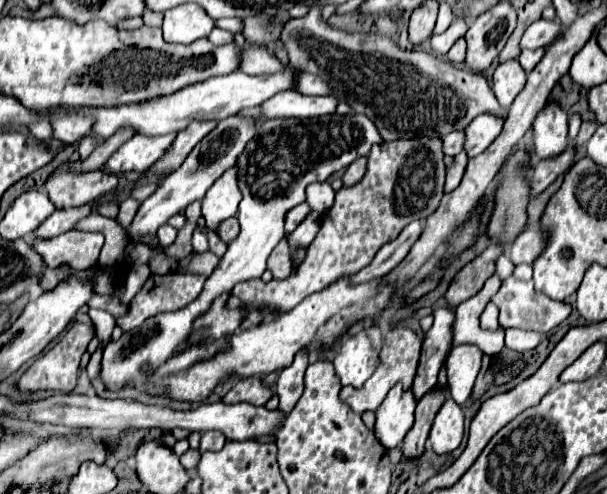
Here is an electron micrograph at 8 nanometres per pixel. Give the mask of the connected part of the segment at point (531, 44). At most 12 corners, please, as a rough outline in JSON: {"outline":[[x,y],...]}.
{"outline":[[538,19],[520,41],[520,49],[550,45],[560,21]]}

